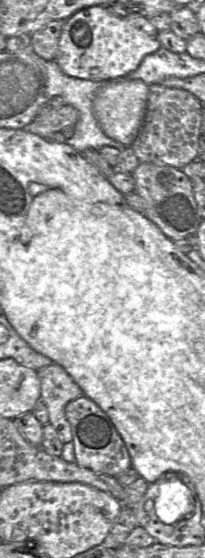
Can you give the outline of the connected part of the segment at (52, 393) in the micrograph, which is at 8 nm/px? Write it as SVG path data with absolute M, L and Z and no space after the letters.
M56 363L36 370L40 381L40 399L45 403L49 422L63 444L72 441L71 427L65 417L65 406L82 396L81 388L63 367Z

